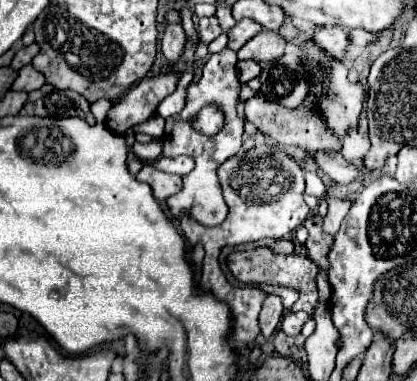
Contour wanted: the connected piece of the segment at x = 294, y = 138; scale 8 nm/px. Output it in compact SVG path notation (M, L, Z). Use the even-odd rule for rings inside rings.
M257 92L253 98L249 98L245 102L245 116L251 124L257 126L257 130L261 134L265 134L275 146L295 146L301 148L305 154L309 154L311 158L319 152L319 150L329 150L329 152L339 152L341 150L341 140L339 136L327 126L317 102L311 104L301 104L297 108L287 108L283 104L279 104L277 100L269 100L263 96L263 92Z

